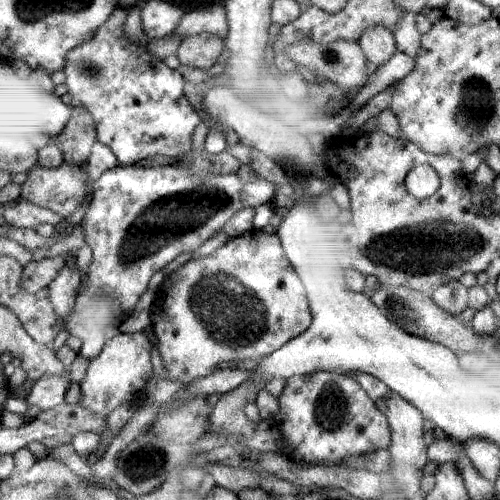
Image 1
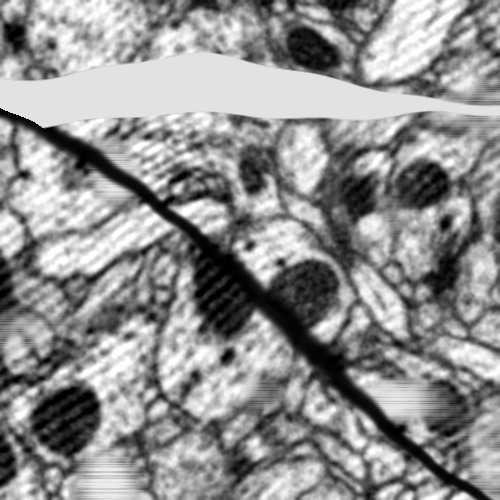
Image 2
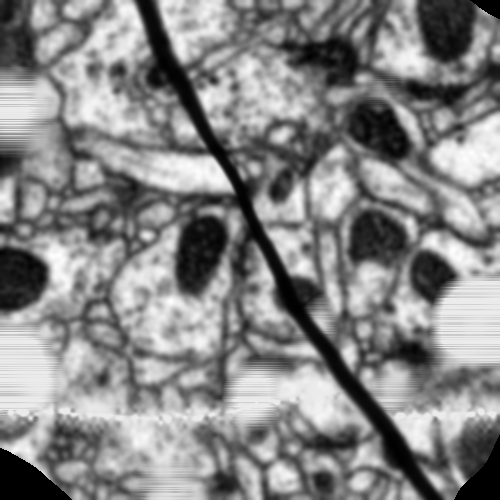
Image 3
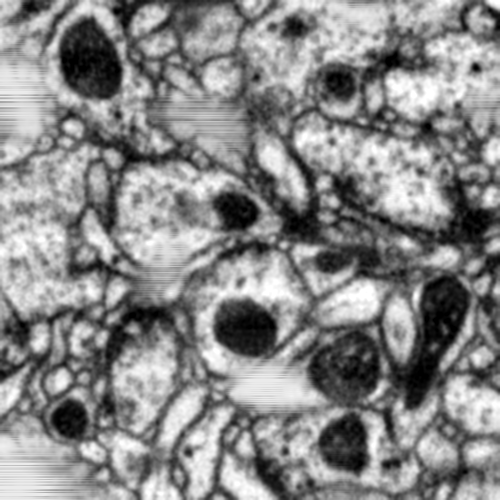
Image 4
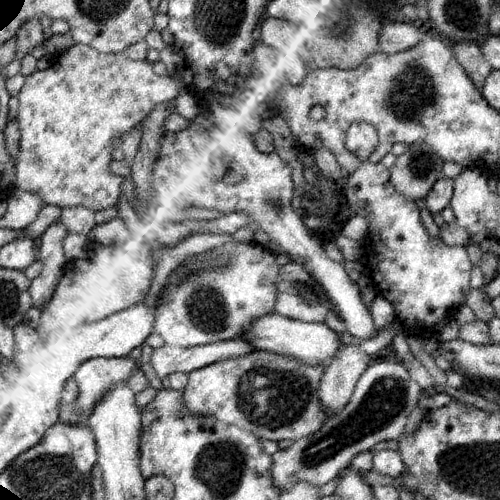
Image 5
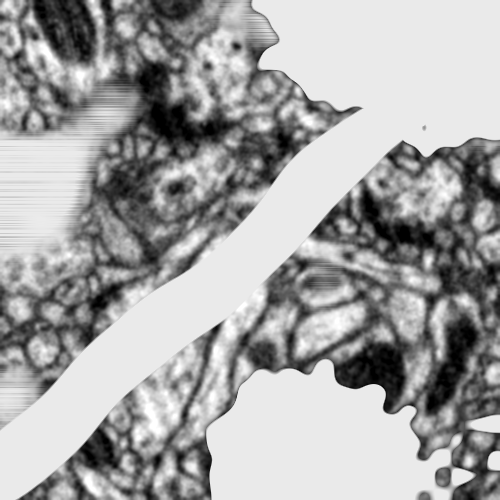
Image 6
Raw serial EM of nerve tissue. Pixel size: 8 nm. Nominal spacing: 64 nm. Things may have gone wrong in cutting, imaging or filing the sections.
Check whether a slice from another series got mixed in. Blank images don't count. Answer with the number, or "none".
none

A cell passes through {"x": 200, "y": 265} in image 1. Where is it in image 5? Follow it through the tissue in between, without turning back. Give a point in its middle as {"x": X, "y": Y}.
{"x": 199, "y": 307}

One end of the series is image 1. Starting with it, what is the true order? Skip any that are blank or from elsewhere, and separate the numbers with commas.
1, 2, 3, 4, 5, 6

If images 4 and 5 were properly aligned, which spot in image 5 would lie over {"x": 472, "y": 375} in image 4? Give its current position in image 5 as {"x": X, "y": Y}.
{"x": 368, "y": 472}

